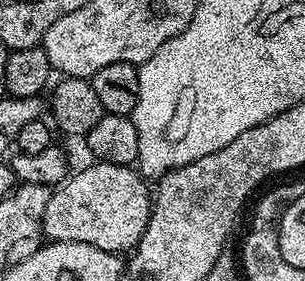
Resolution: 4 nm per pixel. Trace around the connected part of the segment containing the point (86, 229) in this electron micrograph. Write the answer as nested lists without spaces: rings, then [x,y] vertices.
[[[95,160],[90,164],[94,165],[80,170],[76,175],[74,173],[51,192],[48,207],[44,207],[42,236],[50,243],[55,241],[88,243],[92,247],[100,247],[100,251],[125,254],[127,251],[133,250],[144,235],[152,208],[151,190],[150,193],[146,190],[145,183],[147,184],[147,182],[137,168],[100,160]]]

